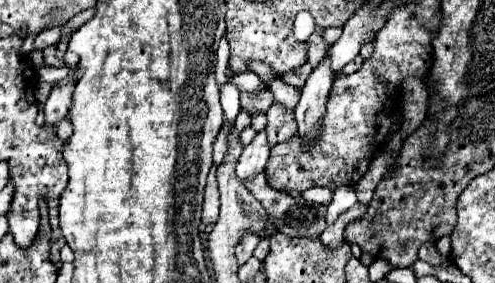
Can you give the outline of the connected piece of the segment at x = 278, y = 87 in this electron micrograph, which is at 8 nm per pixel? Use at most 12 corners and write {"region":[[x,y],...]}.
{"region":[[267,75],[277,103],[295,109],[301,91]]}

